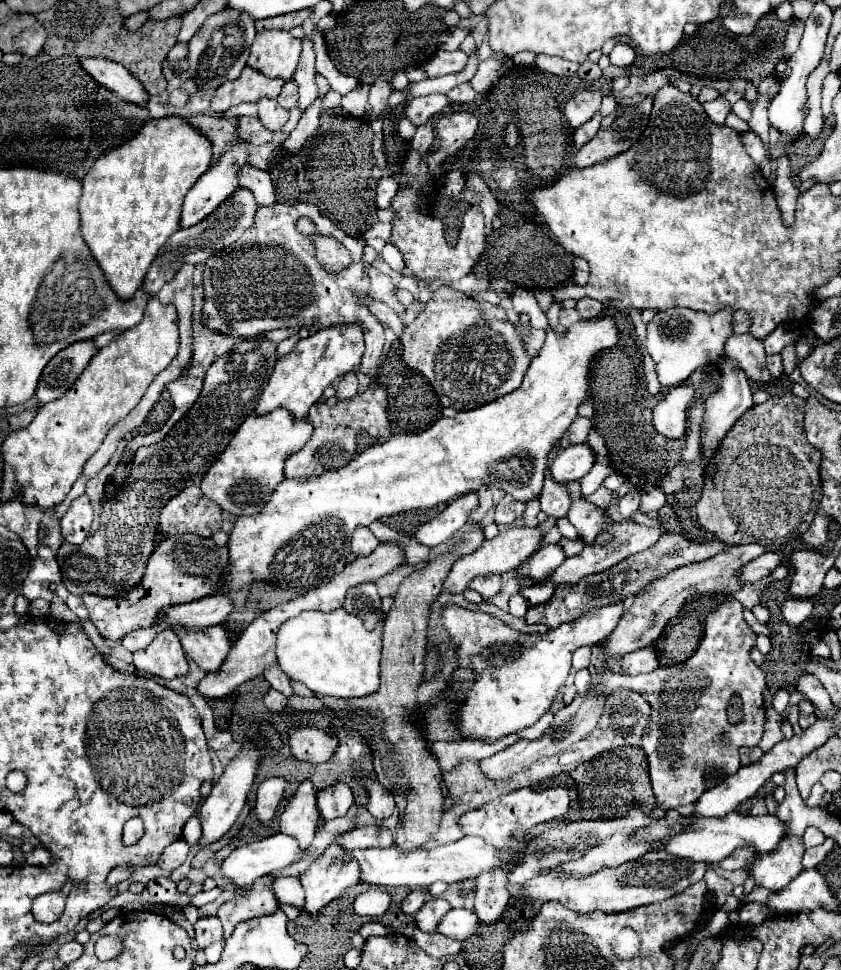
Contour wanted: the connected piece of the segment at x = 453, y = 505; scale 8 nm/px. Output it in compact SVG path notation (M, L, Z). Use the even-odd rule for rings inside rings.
M463 494L457 500L449 502L439 516L431 518L425 524L419 524L413 534L405 536L431 548L439 546L441 542L447 542L465 522L469 522L469 516L477 506L479 506L477 494Z

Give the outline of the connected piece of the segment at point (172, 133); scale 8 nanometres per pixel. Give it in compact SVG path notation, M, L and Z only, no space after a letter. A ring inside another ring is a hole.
M169 116L161 120L151 120L139 130L135 138L115 148L113 152L97 158L93 168L85 174L83 194L79 198L81 234L95 262L101 266L105 280L111 284L117 296L121 296L121 300L129 300L143 286L145 274L153 258L157 256L157 250L179 228L181 204L185 194L209 166L211 142L197 130L193 130L183 118Z

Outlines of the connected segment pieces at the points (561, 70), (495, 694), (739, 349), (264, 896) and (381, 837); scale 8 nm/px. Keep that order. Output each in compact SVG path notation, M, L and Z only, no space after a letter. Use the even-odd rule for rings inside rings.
M545 54L537 56L533 60L533 66L537 66L543 72L557 74L557 76L571 76L579 68L577 62L569 62L569 60L563 60L563 58L557 58L557 56L545 56Z
M619 602L587 610L581 618L543 634L525 634L487 612L467 610L457 604L443 606L441 628L457 646L455 660L477 676L467 698L451 714L451 722L457 724L461 740L497 742L533 726L551 708L553 698L565 684L573 652L579 646L603 642L615 630L621 614L623 604Z
M749 334L731 336L725 342L725 356L739 362L739 366L745 370L747 378L755 382L769 382L773 376L765 368L765 350L763 342L751 338Z
M273 876L259 878L253 884L249 894L235 896L235 898L231 898L229 902L225 902L219 908L217 916L219 916L221 924L223 924L225 938L229 938L233 934L233 928L239 922L245 922L245 920L251 920L251 918L257 918L257 916L265 916L265 914L277 912L279 900L273 894L273 884L275 884Z
M373 824L373 826L361 826L355 830L349 830L345 836L339 836L337 842L349 850L361 850L361 848L389 848L391 842L391 830Z

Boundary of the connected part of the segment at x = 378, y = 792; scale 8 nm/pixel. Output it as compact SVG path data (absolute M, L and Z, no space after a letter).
M369 778L359 780L367 790L369 790L369 802L367 802L367 810L377 818L377 820L387 820L393 810L395 810L395 802L393 796L389 794L389 790L385 790L379 782L373 782Z

